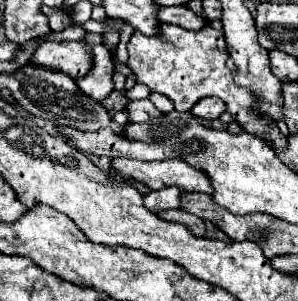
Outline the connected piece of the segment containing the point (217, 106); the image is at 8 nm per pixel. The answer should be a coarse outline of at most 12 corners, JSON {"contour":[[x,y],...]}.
{"contour":[[220,98],[196,102],[192,114],[202,120],[216,120],[226,110]]}

